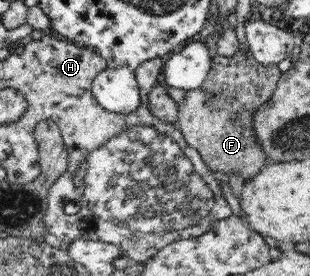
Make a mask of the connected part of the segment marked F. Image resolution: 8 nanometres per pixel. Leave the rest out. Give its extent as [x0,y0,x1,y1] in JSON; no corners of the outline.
[178,52,282,181]

